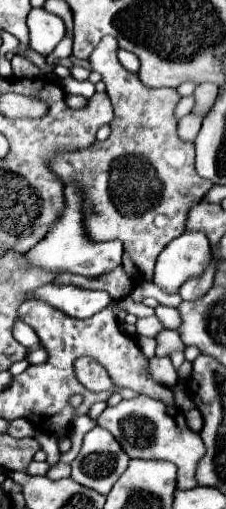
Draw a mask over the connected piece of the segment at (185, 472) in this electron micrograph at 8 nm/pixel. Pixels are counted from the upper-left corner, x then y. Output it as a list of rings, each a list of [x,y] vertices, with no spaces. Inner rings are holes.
[[[139,395],[131,401],[121,401],[115,407],[107,407],[99,415],[99,427],[107,429],[127,451],[129,457],[143,459],[165,459],[177,465],[177,489],[197,487],[195,471],[199,459],[205,455],[205,445],[199,433],[191,431],[185,423],[185,413],[177,407],[169,407],[151,397]]]

